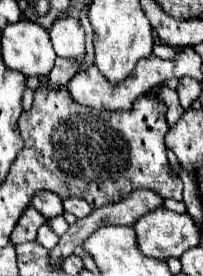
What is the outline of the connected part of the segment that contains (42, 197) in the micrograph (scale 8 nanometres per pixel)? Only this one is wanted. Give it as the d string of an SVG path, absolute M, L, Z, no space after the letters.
M38 192L38 194L34 194L32 206L34 208L54 208L54 210L48 210L48 216L58 216L58 214L64 212L60 196L54 196L54 192Z

